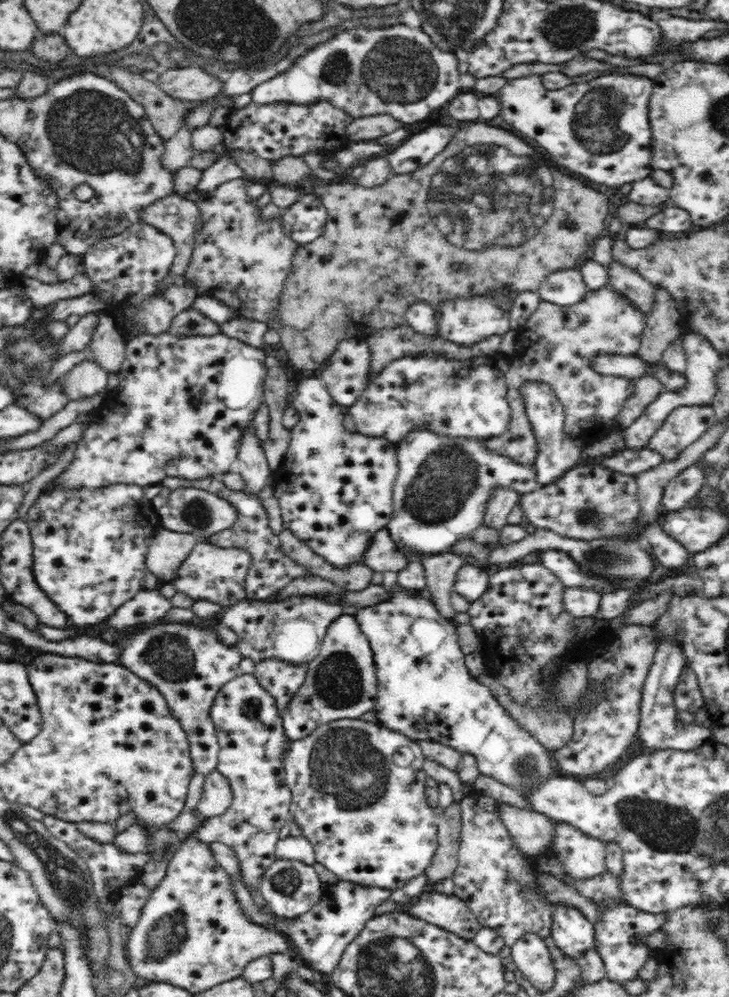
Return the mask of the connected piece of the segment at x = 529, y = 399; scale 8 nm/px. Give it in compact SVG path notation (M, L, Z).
M542 382L522 384L521 394L526 415L529 416L530 428L540 444L534 460L536 471L538 471L538 482L542 485L556 482L558 478L564 476L565 472L577 465L585 445L579 440L569 438L563 431L563 406L549 384Z

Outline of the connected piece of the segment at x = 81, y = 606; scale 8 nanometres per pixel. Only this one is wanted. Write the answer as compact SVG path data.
M53 480L40 493L37 500L29 508L26 516L22 519L29 526L31 534L32 557L31 572L34 575L34 581L38 584L38 588L43 594L46 594L48 599L52 600L62 612L69 617L70 625L79 630L87 630L91 625L98 625L106 622L108 618L114 616L115 610L122 607L126 602L130 602L134 596L142 590L142 578L147 574L145 559L147 556L149 542L158 534L158 531L163 528L158 520L158 514L150 514L152 503L150 499L144 496L144 486L138 483L112 483L102 487L80 487L80 488L62 488L61 484L53 484Z

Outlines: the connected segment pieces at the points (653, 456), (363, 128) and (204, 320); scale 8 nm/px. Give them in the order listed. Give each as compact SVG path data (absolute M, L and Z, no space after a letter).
M622 449L611 457L603 457L597 461L608 470L625 475L637 475L658 466L660 462L662 462L661 456L657 452L647 449L636 451L634 449Z
M378 114L378 116L368 116L368 118L356 118L346 128L346 134L351 141L375 140L389 135L400 127L402 124L392 116Z
M192 307L174 316L173 324L166 332L178 337L212 336L220 333L219 325Z

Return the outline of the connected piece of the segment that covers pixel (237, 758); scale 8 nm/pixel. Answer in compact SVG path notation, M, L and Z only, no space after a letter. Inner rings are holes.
M242 673L235 676L220 689L210 709L210 717L214 721L220 745L217 768L228 777L233 800L224 814L208 817L194 833L194 837L204 843L220 842L233 851L238 862L238 875L241 875L241 882L249 890L256 906L270 916L273 912L268 910L268 903L262 897L259 889L260 880L265 870L277 858L275 845L280 840L280 829L287 824L291 803L291 790L285 784L285 770L283 770L284 752L288 750L290 742L287 742L283 736L282 716L284 714L276 709L276 701L258 682L254 674Z

